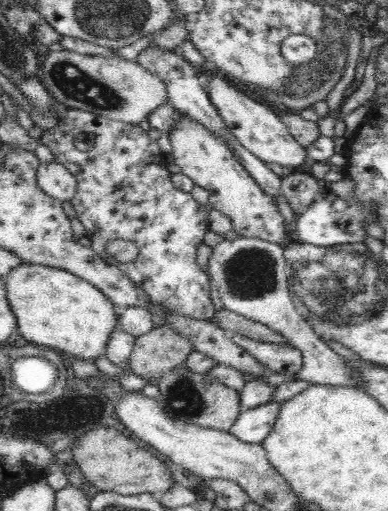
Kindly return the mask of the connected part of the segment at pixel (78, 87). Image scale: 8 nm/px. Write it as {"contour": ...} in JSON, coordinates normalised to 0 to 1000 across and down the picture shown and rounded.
{"contour":[[[173,96],[126,100],[103,133],[98,153],[108,168],[160,205],[162,213],[183,209],[235,217],[255,227],[345,245],[381,235],[384,221],[394,221],[405,207],[436,204],[425,162],[366,133],[348,117],[335,119],[314,112],[211,108]]]}

